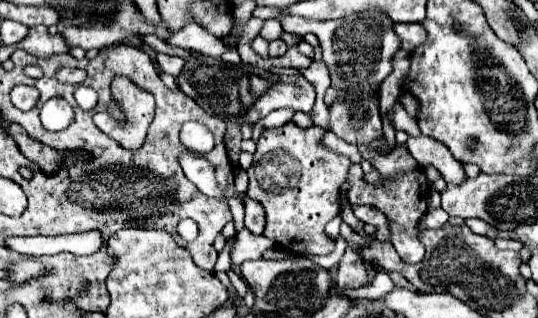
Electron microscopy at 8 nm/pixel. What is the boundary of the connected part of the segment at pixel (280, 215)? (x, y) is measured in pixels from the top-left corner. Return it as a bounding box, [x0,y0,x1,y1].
[248,122,350,256]

